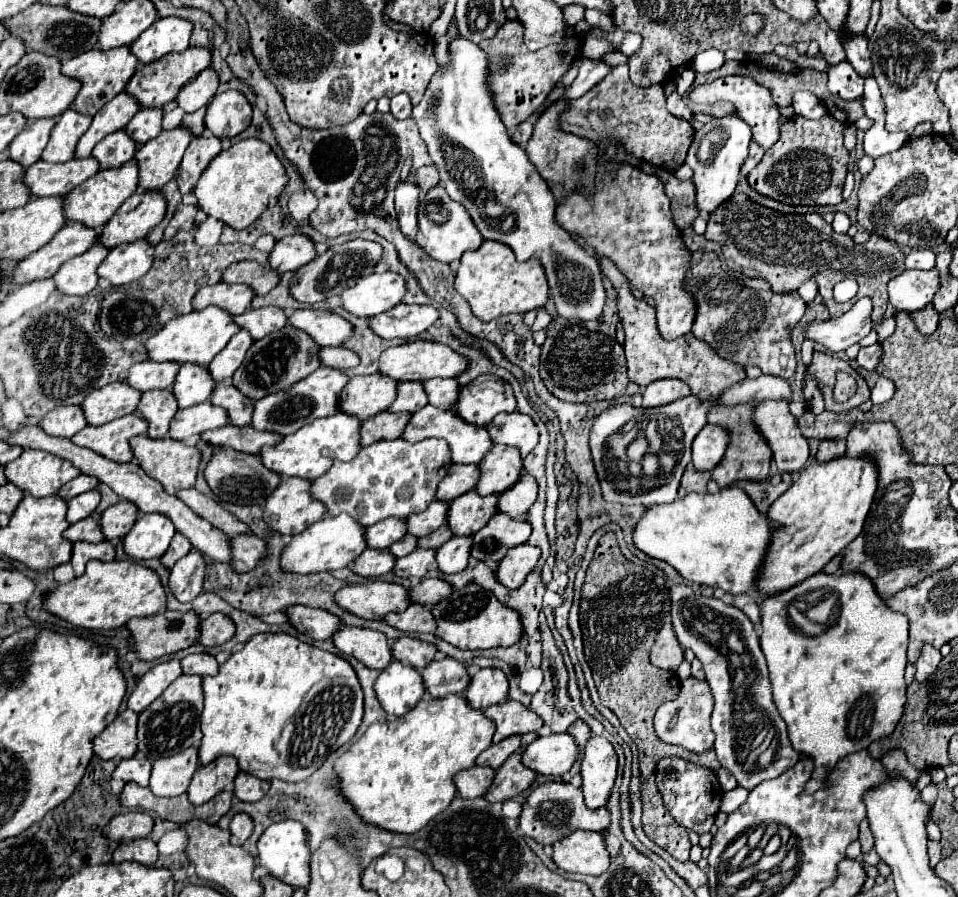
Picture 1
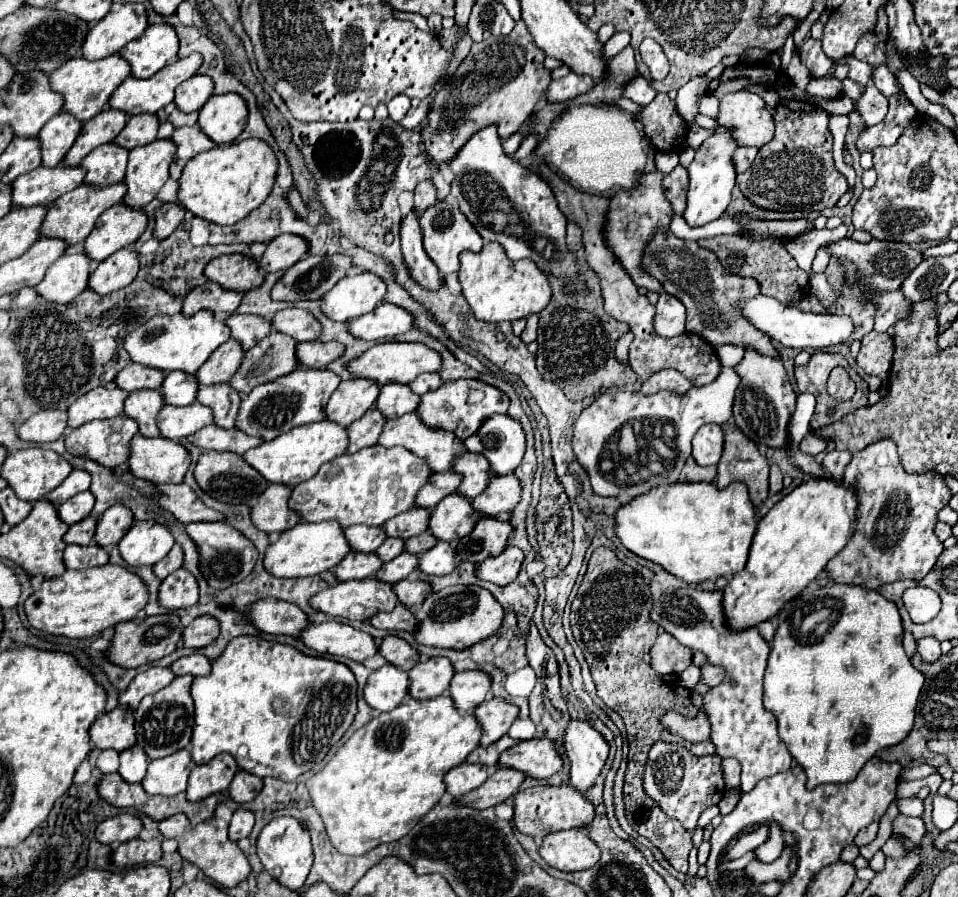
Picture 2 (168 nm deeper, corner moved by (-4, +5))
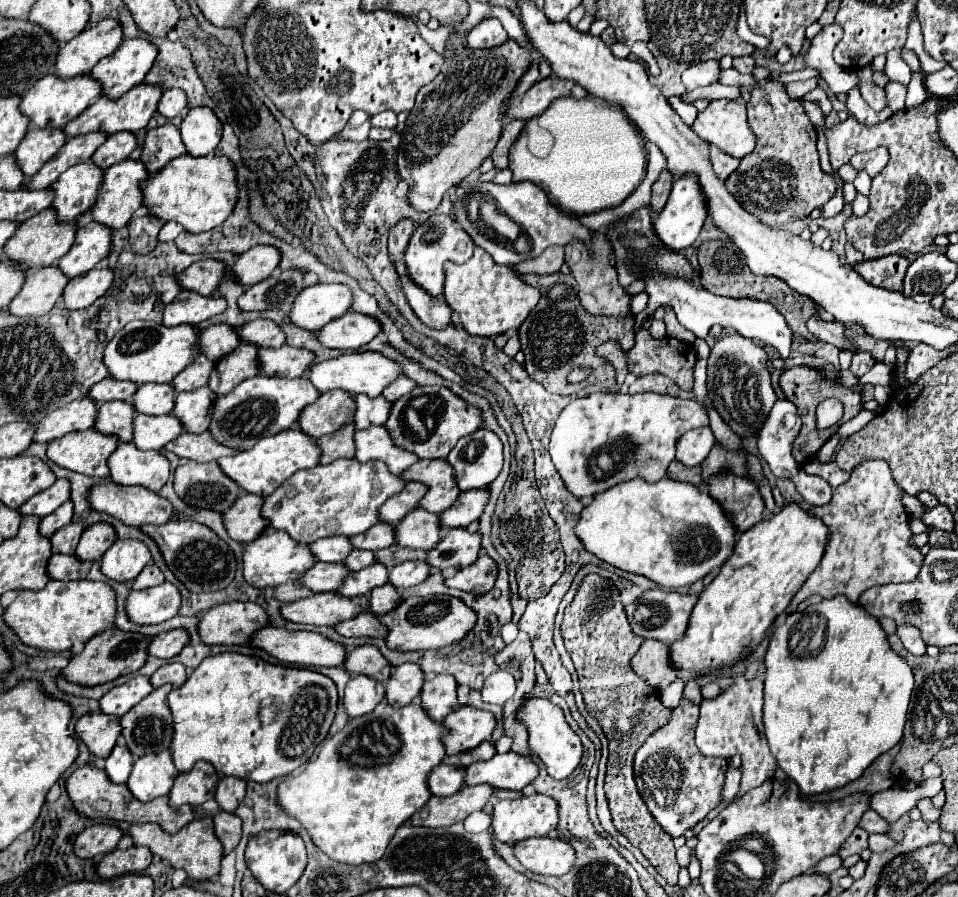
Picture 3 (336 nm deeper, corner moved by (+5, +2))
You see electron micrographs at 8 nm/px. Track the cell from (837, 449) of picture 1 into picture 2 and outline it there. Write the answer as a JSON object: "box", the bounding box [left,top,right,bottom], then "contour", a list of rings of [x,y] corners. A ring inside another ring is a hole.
{"box":[822,449,852,479],"contour":[[[840,449],[828,451],[826,457],[824,457],[824,461],[822,461],[822,469],[824,469],[828,475],[832,475],[832,477],[842,479],[844,469],[846,469],[850,457],[852,457],[852,455],[850,455],[848,451],[840,451]]]}

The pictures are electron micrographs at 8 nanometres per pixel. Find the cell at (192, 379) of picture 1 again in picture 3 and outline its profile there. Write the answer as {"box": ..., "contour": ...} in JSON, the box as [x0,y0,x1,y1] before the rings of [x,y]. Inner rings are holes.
{"box":[133,384,175,414],"contour":[[[143,384],[137,388],[137,392],[133,394],[133,408],[139,414],[169,414],[173,408],[173,400],[175,400],[175,392],[171,384]]]}

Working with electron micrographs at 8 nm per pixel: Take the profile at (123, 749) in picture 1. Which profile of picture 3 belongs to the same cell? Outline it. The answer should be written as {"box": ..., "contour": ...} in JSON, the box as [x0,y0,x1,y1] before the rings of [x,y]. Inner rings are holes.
{"box":[75,712,121,758],"contour":[[[93,712],[77,720],[75,732],[87,744],[91,754],[95,754],[97,758],[107,758],[121,734],[121,724],[117,716]]]}

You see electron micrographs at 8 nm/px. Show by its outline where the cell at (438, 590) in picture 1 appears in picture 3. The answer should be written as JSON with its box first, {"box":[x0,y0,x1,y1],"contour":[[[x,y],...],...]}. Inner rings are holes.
{"box":[369,584,401,616],"contour":[[[389,584],[385,586],[379,586],[371,592],[369,596],[369,610],[375,614],[375,616],[383,616],[391,610],[397,608],[397,604],[401,602],[401,596],[395,588],[391,588]]]}

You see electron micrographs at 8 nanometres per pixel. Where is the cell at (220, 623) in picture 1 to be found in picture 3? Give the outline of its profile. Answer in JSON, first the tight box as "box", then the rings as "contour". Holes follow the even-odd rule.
{"box":[147,630,187,658],"contour":[[[183,630],[161,632],[151,638],[147,652],[149,656],[155,656],[155,658],[175,658],[181,652],[183,644],[187,644],[187,632]]]}

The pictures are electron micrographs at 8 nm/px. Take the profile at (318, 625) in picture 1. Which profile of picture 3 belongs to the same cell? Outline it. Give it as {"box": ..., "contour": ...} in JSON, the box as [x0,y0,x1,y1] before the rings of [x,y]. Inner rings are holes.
{"box":[197,602,269,646],"contour":[[[225,602],[199,614],[197,632],[207,646],[247,644],[255,630],[269,624],[263,608],[251,602]]]}

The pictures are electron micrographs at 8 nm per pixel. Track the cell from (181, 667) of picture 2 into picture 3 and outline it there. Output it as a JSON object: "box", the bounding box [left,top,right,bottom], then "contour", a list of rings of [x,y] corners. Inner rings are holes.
{"box":[149,662,187,688],"contour":[[[171,662],[161,666],[151,678],[149,682],[153,684],[153,688],[159,688],[163,684],[173,684],[173,686],[181,686],[187,680],[187,670],[179,664],[179,662]]]}

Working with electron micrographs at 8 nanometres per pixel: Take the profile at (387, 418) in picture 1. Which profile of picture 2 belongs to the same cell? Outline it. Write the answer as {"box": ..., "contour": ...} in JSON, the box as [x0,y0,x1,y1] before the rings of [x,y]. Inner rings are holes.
{"box":[348,407,386,453],"contour":[[[376,407],[368,409],[368,413],[364,413],[362,419],[354,421],[348,427],[348,439],[350,439],[348,453],[356,453],[368,445],[376,445],[384,429],[384,423],[386,423],[386,417]]]}

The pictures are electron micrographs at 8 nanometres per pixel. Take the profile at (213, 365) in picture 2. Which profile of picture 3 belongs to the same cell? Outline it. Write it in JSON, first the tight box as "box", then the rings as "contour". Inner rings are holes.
{"box":[171,356,215,392],"contour":[[[197,356],[191,364],[187,364],[187,368],[183,368],[175,380],[171,382],[171,386],[175,388],[175,392],[189,392],[189,390],[197,390],[201,386],[207,384],[211,368],[215,364],[211,360],[207,360],[205,356]]]}

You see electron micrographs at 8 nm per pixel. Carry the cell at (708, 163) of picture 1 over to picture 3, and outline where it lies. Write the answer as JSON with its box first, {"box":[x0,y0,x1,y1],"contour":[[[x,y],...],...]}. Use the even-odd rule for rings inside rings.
{"box":[653,176,707,252],"contour":[[[681,176],[679,180],[673,182],[673,190],[669,194],[665,208],[661,210],[659,216],[653,218],[653,230],[669,250],[679,252],[689,248],[697,240],[705,218],[707,218],[707,212],[703,212],[703,194],[695,184],[695,176]]]}

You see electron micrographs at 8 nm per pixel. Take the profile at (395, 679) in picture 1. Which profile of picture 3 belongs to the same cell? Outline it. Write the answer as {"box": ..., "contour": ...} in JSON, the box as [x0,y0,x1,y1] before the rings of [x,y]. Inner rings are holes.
{"box":[343,676,385,718],"contour":[[[353,676],[345,686],[343,706],[347,716],[357,718],[375,710],[375,706],[385,698],[383,684],[375,684],[375,680],[367,676]]]}

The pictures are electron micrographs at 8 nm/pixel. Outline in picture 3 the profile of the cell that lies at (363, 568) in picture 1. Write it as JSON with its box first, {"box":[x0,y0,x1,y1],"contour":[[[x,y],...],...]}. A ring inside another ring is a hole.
{"box":[301,562,347,592],"contour":[[[315,562],[303,576],[301,586],[311,592],[337,592],[339,584],[347,576],[347,568],[343,564],[323,564]]]}

